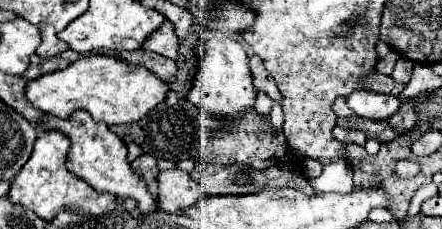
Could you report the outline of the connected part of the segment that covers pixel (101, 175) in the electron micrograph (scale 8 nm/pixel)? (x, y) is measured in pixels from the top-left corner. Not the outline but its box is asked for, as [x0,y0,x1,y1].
[43,111,159,213]

